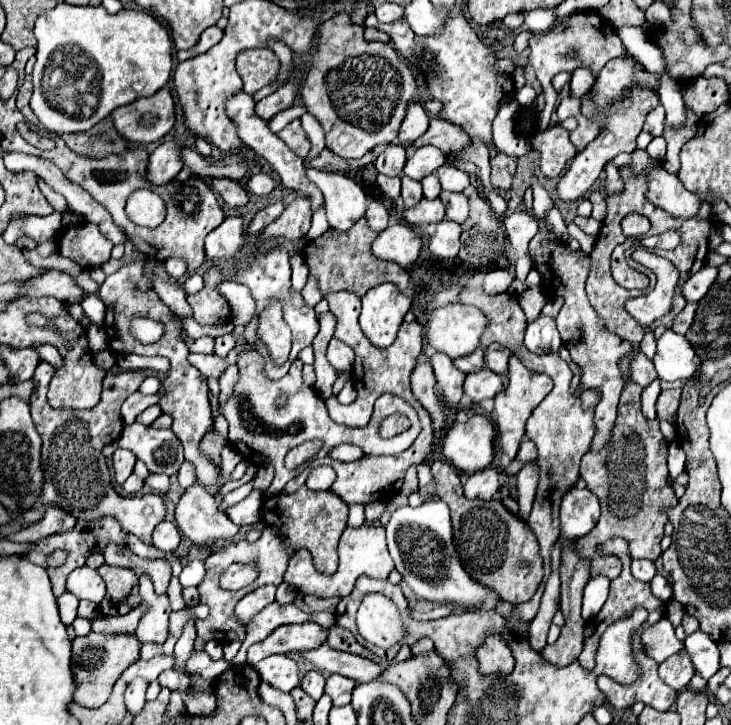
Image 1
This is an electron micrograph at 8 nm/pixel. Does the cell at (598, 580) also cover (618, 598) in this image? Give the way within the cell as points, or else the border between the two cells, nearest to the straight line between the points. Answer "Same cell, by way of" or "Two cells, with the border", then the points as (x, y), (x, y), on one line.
Two cells, with the border (586, 622), (594, 619), (595, 615), (599, 614), (603, 605), (607, 602), (610, 580)

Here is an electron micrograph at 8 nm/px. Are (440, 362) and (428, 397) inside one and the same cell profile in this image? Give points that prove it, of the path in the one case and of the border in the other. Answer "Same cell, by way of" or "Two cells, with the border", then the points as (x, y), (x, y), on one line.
Two cells, with the border (428, 362), (431, 364), (431, 367), (433, 368), (433, 373), (436, 379), (436, 390), (438, 390), (441, 399), (443, 399), (444, 403)

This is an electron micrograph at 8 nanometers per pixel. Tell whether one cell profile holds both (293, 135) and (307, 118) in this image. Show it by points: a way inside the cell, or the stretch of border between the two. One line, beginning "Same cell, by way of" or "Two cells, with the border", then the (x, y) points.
Two cells, with the border (300, 118), (302, 122), (302, 127), (311, 144), (310, 152), (304, 158)

